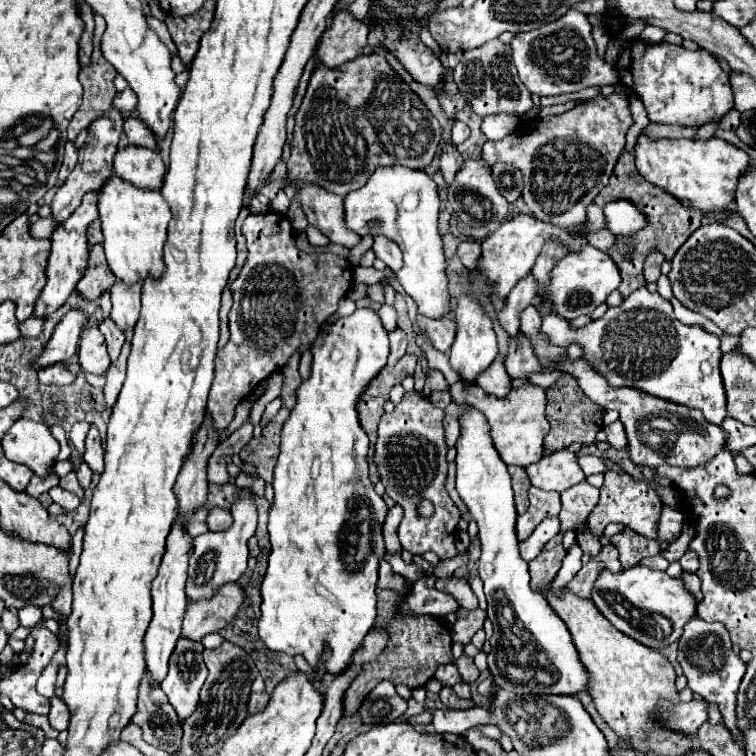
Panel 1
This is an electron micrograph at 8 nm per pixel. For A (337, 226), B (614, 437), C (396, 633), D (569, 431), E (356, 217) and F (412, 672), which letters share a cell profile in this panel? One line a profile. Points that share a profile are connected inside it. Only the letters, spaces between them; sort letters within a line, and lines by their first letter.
A
B
C F
D
E

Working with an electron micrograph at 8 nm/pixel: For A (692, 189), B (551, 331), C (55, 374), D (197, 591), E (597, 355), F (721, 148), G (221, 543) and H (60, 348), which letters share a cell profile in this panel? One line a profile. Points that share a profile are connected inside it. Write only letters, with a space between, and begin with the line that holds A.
A F
B E
C
D G
H

